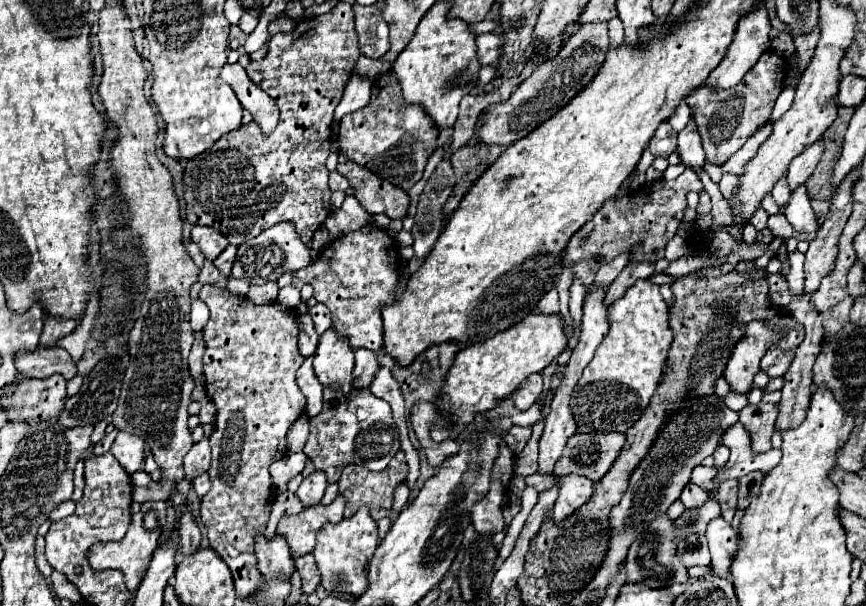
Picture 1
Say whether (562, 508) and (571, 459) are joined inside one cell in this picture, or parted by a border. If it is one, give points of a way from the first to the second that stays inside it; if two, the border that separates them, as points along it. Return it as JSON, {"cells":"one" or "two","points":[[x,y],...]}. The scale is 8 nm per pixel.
{"cells":"two","points":[[556,480],[558,478],[566,477],[570,474],[573,474],[589,478],[592,482],[595,483]]}

